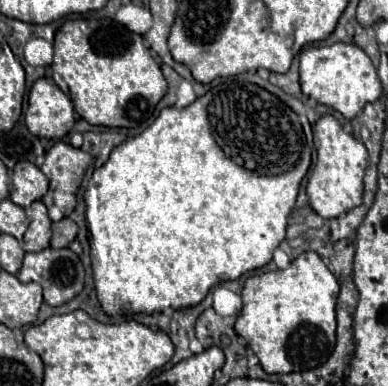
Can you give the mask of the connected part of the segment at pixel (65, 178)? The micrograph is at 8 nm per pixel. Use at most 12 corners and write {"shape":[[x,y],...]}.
{"shape":[[55,142],[41,172],[53,222],[75,210],[75,194],[93,158]]}

